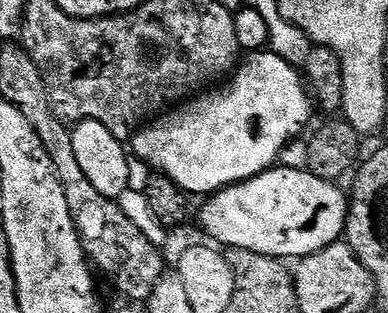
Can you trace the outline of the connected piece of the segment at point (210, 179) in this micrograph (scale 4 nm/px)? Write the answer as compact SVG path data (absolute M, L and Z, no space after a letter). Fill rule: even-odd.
M270 49L248 54L244 59L247 60L244 63L242 60L230 76L232 79L228 87L216 86L214 89L204 90L172 106L166 113L152 118L130 140L129 147L136 160L139 158L141 162L148 163L151 169L158 169L162 174L168 175L188 196L207 197L225 187L232 187L235 183L244 183L263 171L270 171L279 163L279 154L283 152L285 145L298 140L302 136L299 134L302 133L303 126L311 119L313 100L300 68L289 65L289 61L281 61L281 57L277 57Z

